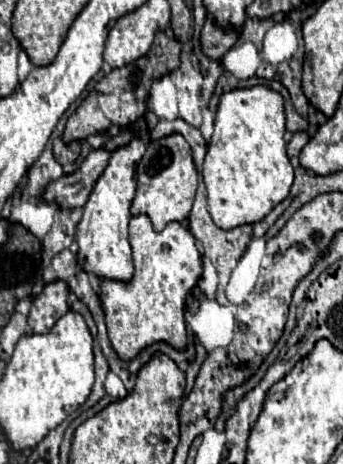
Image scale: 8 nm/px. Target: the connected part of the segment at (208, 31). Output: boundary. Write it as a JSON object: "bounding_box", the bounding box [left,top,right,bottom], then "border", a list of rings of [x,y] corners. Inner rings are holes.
{"bounding_box":[200,17,238,61],"border":[[[212,17],[206,19],[202,33],[200,33],[200,45],[202,45],[202,53],[206,57],[218,61],[236,41],[238,41],[236,29],[220,29],[214,25]]]}

